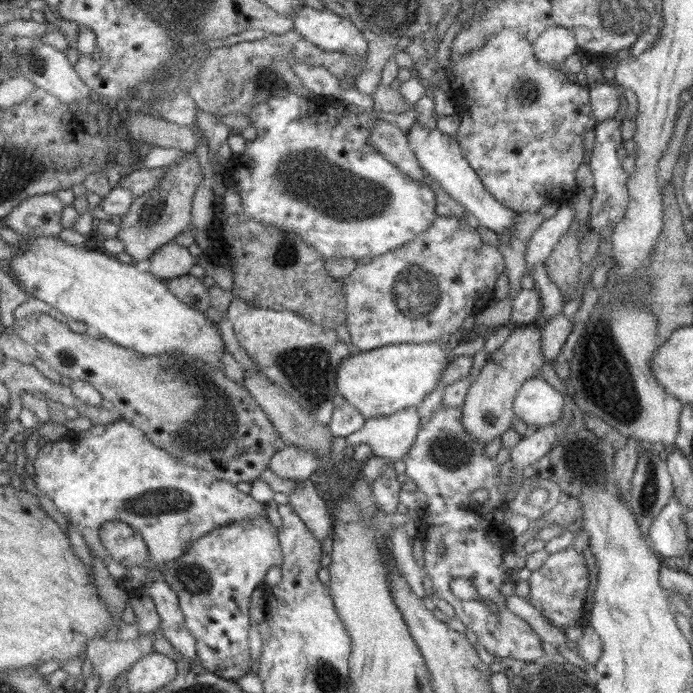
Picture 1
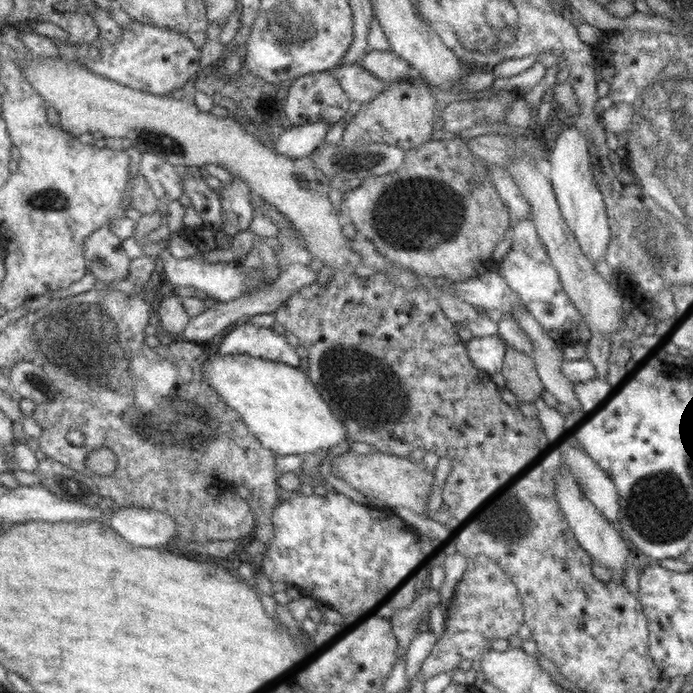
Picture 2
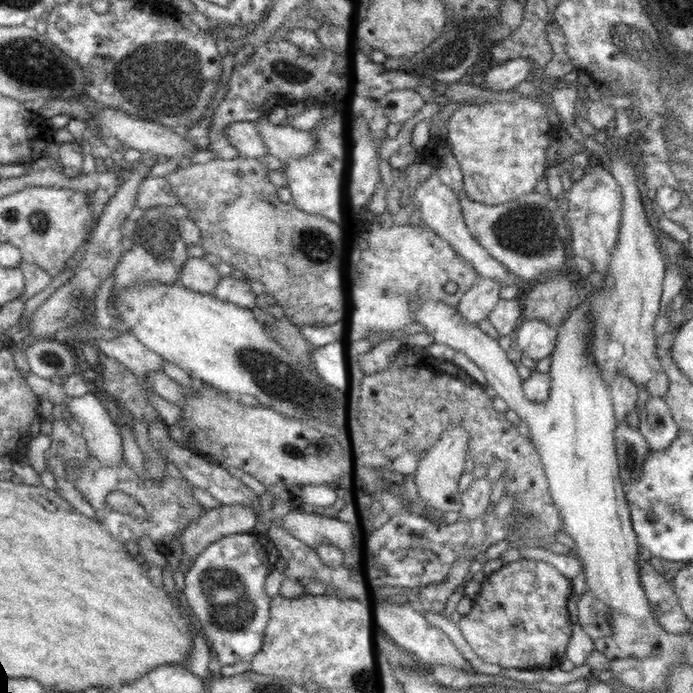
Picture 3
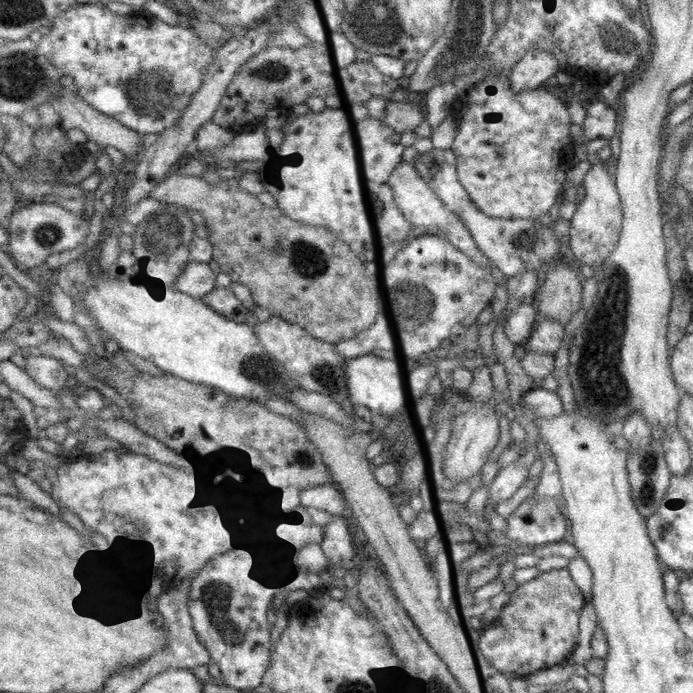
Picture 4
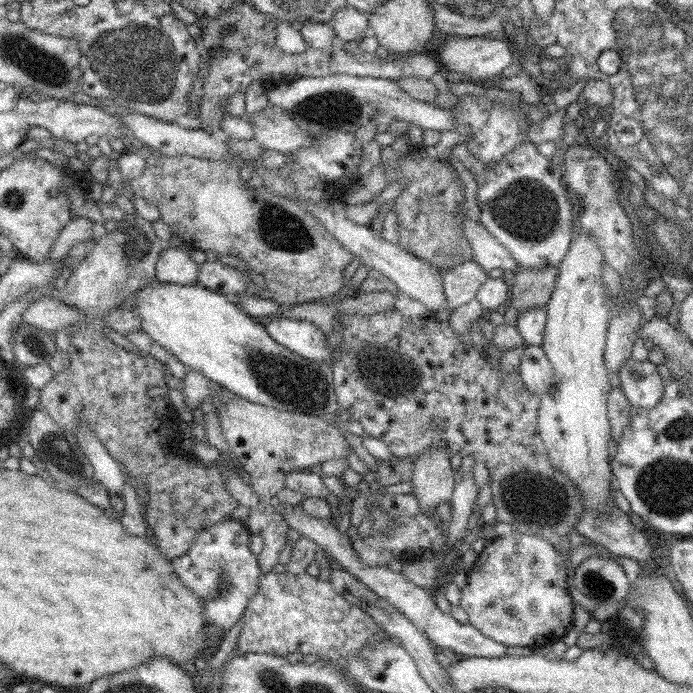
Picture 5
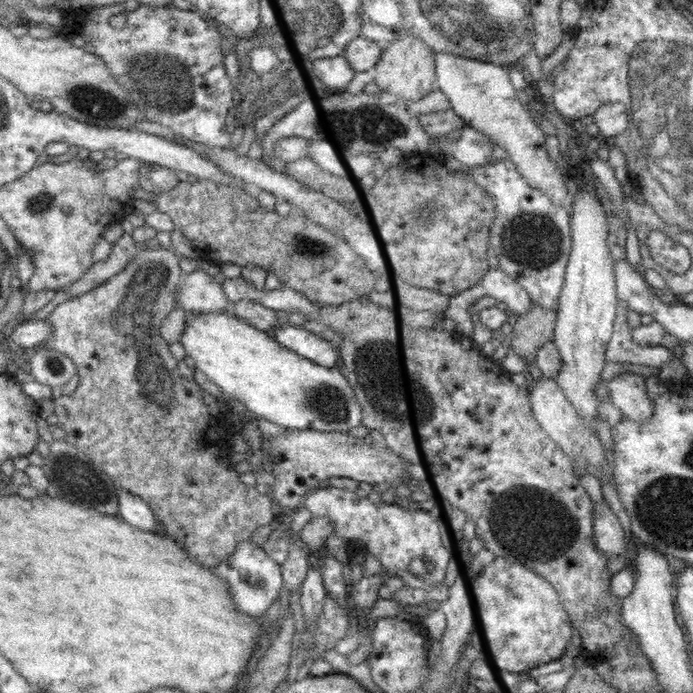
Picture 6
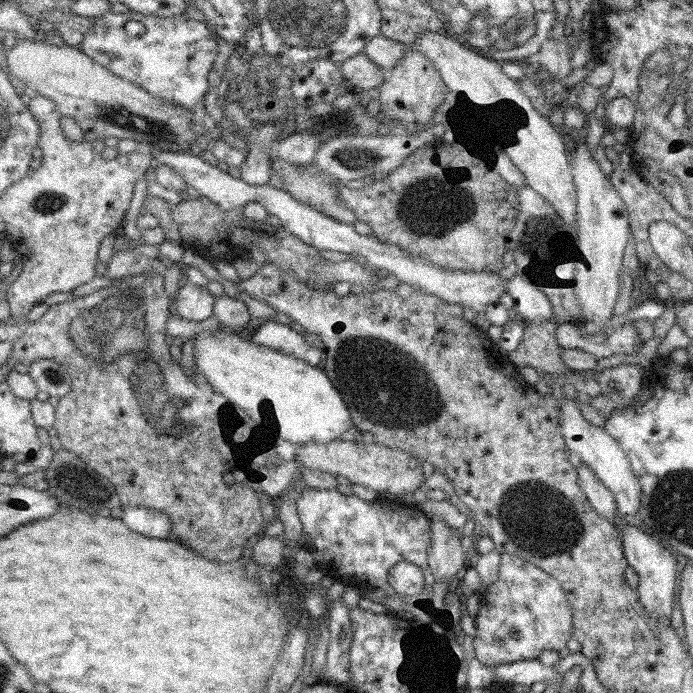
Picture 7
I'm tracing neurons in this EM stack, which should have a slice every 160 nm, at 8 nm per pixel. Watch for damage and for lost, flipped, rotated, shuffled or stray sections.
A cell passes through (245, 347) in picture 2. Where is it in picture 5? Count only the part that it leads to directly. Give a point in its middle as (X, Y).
(303, 338)

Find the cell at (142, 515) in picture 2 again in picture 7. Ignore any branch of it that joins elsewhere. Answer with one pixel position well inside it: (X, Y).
(150, 523)

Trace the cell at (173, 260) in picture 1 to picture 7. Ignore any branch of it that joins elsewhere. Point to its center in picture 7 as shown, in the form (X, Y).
(196, 304)

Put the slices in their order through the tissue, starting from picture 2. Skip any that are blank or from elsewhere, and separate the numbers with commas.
2, 7, 6, 5, 3, 4, 1

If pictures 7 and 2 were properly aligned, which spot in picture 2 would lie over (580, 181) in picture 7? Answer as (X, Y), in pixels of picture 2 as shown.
(566, 195)

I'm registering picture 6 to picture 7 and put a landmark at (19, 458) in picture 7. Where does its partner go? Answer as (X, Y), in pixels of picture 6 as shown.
(22, 457)

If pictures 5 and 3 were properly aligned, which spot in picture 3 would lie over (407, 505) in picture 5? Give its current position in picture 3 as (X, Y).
(405, 528)

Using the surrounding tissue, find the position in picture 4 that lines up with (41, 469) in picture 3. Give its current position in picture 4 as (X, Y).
(46, 485)

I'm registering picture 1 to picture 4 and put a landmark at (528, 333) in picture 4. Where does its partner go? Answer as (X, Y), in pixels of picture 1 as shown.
(530, 321)

